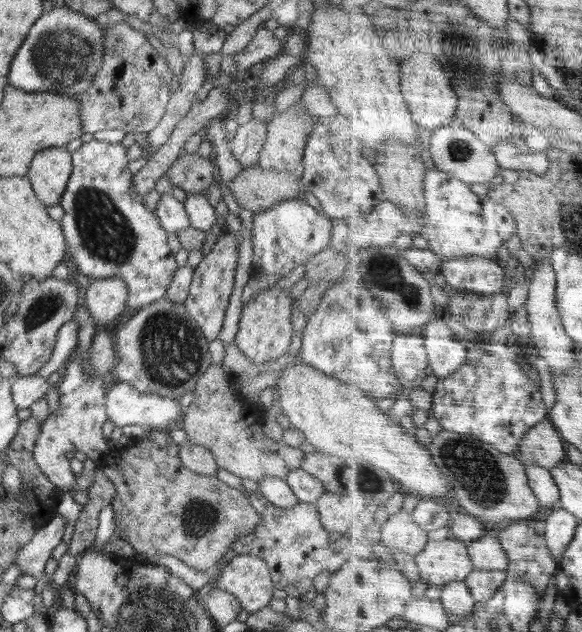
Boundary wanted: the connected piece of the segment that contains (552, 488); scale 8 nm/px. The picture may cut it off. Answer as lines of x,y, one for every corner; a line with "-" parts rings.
536,463
527,464
529,478
534,493
541,499
543,507
556,511
561,507
561,488
550,468

